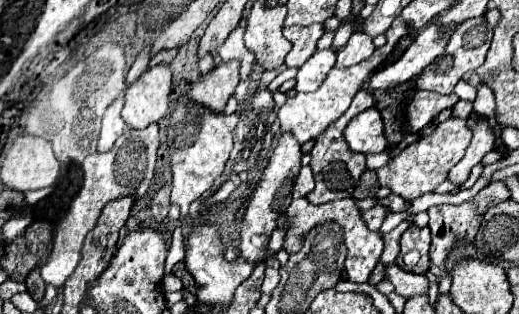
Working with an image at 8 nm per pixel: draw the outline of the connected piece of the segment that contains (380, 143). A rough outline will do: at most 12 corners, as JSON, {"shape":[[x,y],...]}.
{"shape":[[377,108],[355,116],[345,128],[353,152],[389,150]]}

